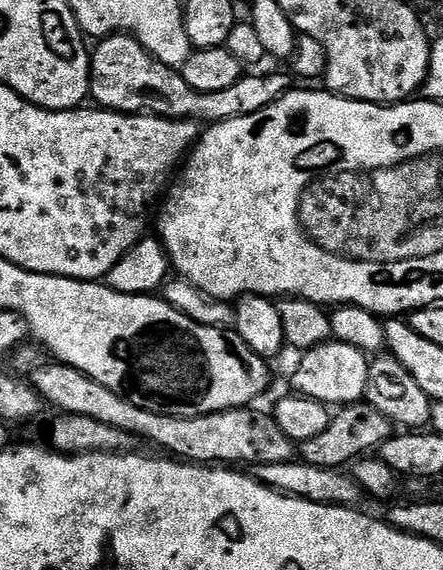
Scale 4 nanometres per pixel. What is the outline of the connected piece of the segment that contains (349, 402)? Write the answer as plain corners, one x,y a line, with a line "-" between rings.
335,340
303,351
300,363
292,374
292,386
297,395
323,402
329,408
352,406
365,401
368,393
369,355
364,354
354,344
342,344

